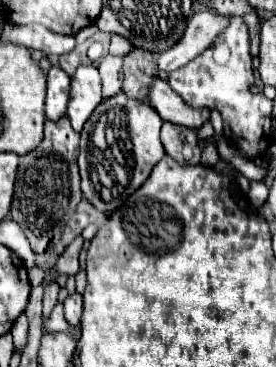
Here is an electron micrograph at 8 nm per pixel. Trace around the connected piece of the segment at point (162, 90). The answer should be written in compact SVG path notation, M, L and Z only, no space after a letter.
M154 78L154 90L150 90L150 106L154 106L166 122L178 126L200 130L206 122L204 110L186 106L186 102L178 94L174 94L174 90L170 90L168 82L164 82L162 78Z

